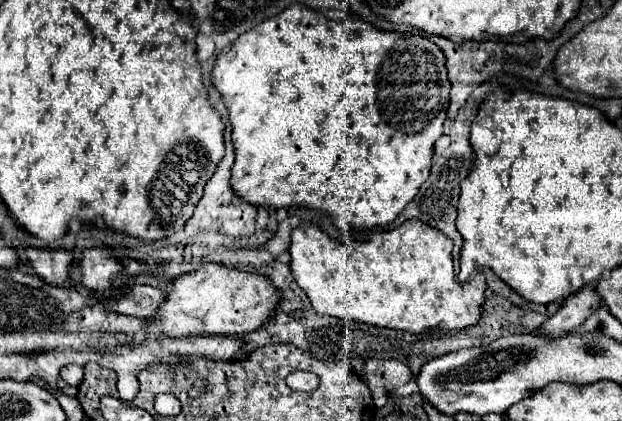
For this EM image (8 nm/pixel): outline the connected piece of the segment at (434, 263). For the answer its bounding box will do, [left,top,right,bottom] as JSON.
[290,220,486,332]

